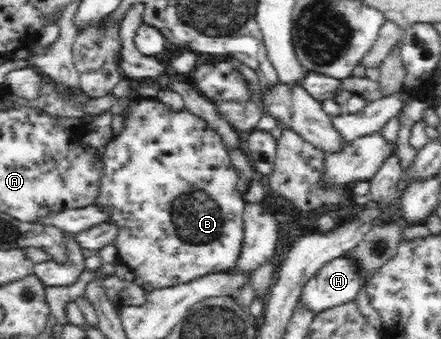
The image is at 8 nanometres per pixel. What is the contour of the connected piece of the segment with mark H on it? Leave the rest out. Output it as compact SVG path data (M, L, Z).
M344 256L335 258L320 267L305 283L298 305L316 314L350 302L365 285L354 261Z

